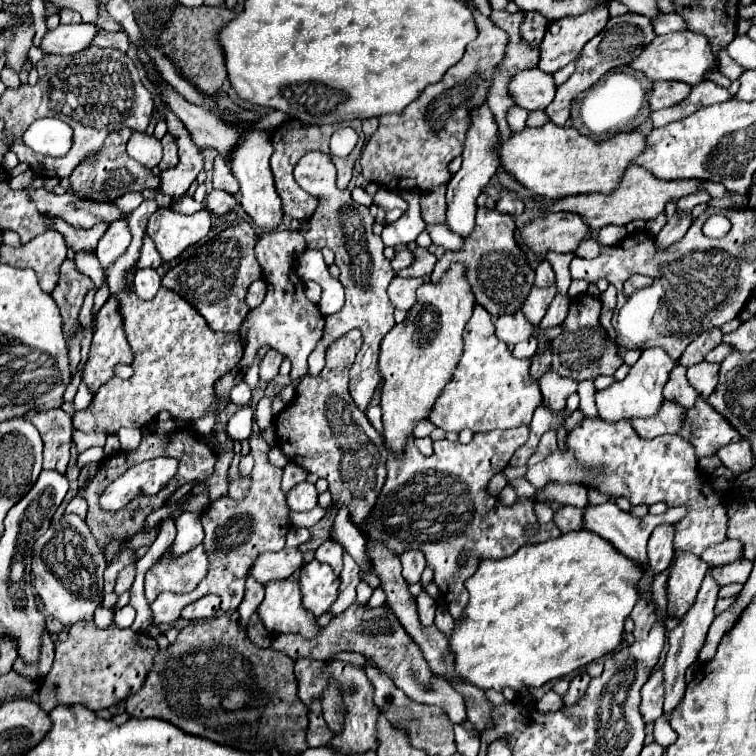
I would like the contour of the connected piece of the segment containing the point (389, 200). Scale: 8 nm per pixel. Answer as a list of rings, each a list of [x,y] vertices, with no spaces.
[[[378,188],[376,194],[372,196],[372,200],[374,200],[376,206],[384,208],[386,212],[388,212],[388,210],[394,210],[394,208],[400,208],[400,210],[404,212],[404,210],[408,208],[406,200],[402,200],[402,198],[400,198],[398,194],[394,194],[394,192],[388,192],[386,188]]]

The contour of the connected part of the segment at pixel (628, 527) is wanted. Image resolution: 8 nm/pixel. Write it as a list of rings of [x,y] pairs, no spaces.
[[[606,502],[606,504],[600,504],[600,506],[586,506],[584,508],[584,528],[590,530],[590,532],[596,532],[598,536],[604,536],[616,550],[620,550],[622,554],[634,558],[636,562],[648,566],[646,562],[646,542],[648,542],[648,536],[652,534],[652,530],[658,526],[658,524],[668,523],[673,524],[683,518],[686,514],[686,507],[681,505],[677,507],[669,508],[664,514],[652,515],[646,514],[644,518],[636,518],[632,516],[630,512],[624,512],[616,506],[616,502]]]

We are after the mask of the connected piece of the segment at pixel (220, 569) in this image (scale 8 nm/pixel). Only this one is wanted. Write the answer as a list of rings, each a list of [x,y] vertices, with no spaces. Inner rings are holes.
[[[252,436],[250,438],[250,454],[254,458],[254,470],[252,470],[252,488],[250,496],[242,500],[242,504],[230,504],[230,498],[220,498],[216,500],[208,512],[202,514],[202,526],[206,532],[204,538],[204,548],[206,554],[210,556],[210,572],[198,584],[196,590],[188,594],[174,594],[170,592],[162,593],[152,604],[152,622],[154,624],[170,624],[178,620],[180,610],[190,604],[200,600],[202,596],[216,594],[222,598],[222,612],[232,614],[240,606],[244,598],[244,582],[250,566],[254,560],[264,554],[264,552],[278,552],[284,548],[286,532],[290,530],[288,522],[288,506],[284,502],[284,492],[280,490],[280,478],[282,478],[282,468],[276,468],[268,460],[268,452],[272,446],[262,438],[262,436]],[[288,524],[288,526],[286,526]]]

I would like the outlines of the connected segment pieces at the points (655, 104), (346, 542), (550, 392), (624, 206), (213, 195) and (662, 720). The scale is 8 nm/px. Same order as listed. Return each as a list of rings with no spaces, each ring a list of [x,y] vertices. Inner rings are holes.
[[[654,82],[650,106],[652,106],[652,110],[670,108],[674,104],[680,104],[690,94],[690,90],[692,90],[692,86],[682,84],[682,82]]]
[[[346,508],[338,510],[336,520],[330,528],[330,538],[338,540],[344,546],[344,550],[358,562],[358,566],[362,568],[364,574],[370,572],[370,558],[368,558],[368,552],[366,552],[366,540],[360,534],[360,530],[354,528]]]
[[[546,372],[546,376],[542,376],[542,382],[538,384],[544,396],[544,402],[552,410],[562,410],[566,404],[566,398],[578,390],[578,382],[570,378],[562,378],[556,372]]]
[[[634,164],[634,166],[630,166],[626,170],[626,176],[622,178],[620,188],[616,188],[612,194],[566,196],[562,200],[552,202],[548,206],[548,212],[560,212],[560,210],[576,212],[590,224],[592,230],[598,230],[598,228],[602,228],[606,224],[628,224],[630,220],[636,220],[636,218],[644,218],[644,220],[656,218],[658,214],[664,212],[664,206],[668,202],[672,202],[672,200],[676,202],[682,196],[702,192],[704,190],[702,184],[704,184],[702,180],[660,180],[652,172],[648,172],[646,168]]]
[[[212,190],[204,200],[204,208],[214,214],[228,214],[236,206],[238,206],[238,198],[234,194],[224,192],[224,190]]]
[[[660,716],[656,722],[654,722],[654,740],[662,746],[668,746],[676,740],[676,732],[670,728],[666,716]]]

